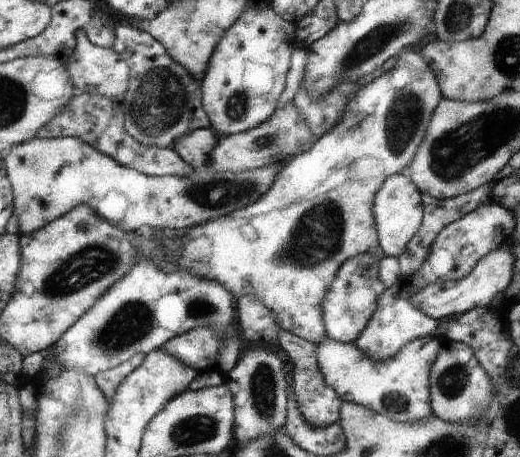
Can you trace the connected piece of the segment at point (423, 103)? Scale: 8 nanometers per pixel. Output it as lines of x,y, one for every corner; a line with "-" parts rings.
412,47
411,49
403,49
399,57
394,59
391,66
369,78
365,84
363,83
362,91
355,97
355,101
349,103
349,109
347,109
347,113
345,113
341,123
335,125
329,132
317,139
317,143
307,153
300,153
299,157
292,157
285,162
282,170
277,175
277,179
274,181
274,185
265,195
254,201
253,204
246,205
238,209
238,211
230,213
229,216
221,216
217,220
207,220
203,224
194,225
194,227
171,232
176,237
175,251
173,251
173,263
175,263
173,273
179,271
184,274
193,274
200,278
211,277
211,279
215,279
215,281
223,284
227,291
231,291
231,294
235,294
235,297
253,294
261,300
261,303
268,310
272,310
272,316
279,327
298,335
300,338
306,339
308,342
313,342
315,345
321,344
327,336
321,311
323,296
334,280
337,270
341,267
341,263
345,263
347,259
355,257
359,253
378,254
379,257
383,257
384,252
382,251
381,243
378,241
377,222
374,220
373,212
378,189
382,187
382,184
390,176
399,174
399,171
403,171
405,167
410,167
411,163
413,163
414,157
417,156
418,149
422,145
422,141
426,137
429,120
441,98
441,83
438,81
433,68
422,56
421,48

